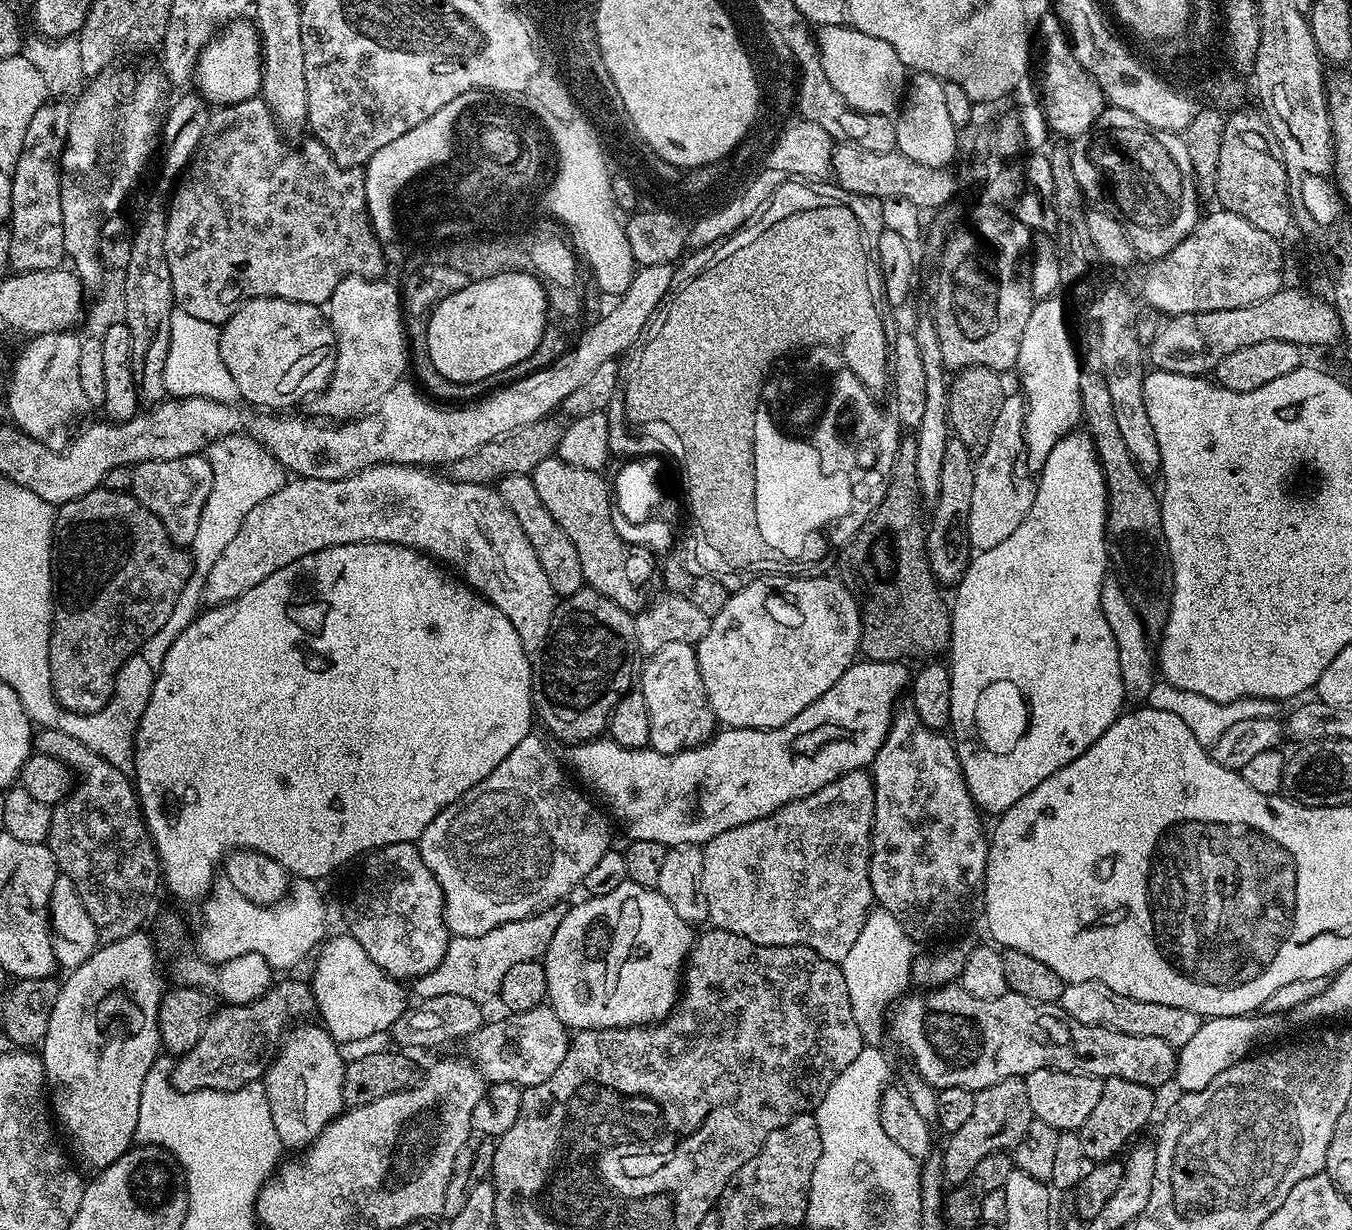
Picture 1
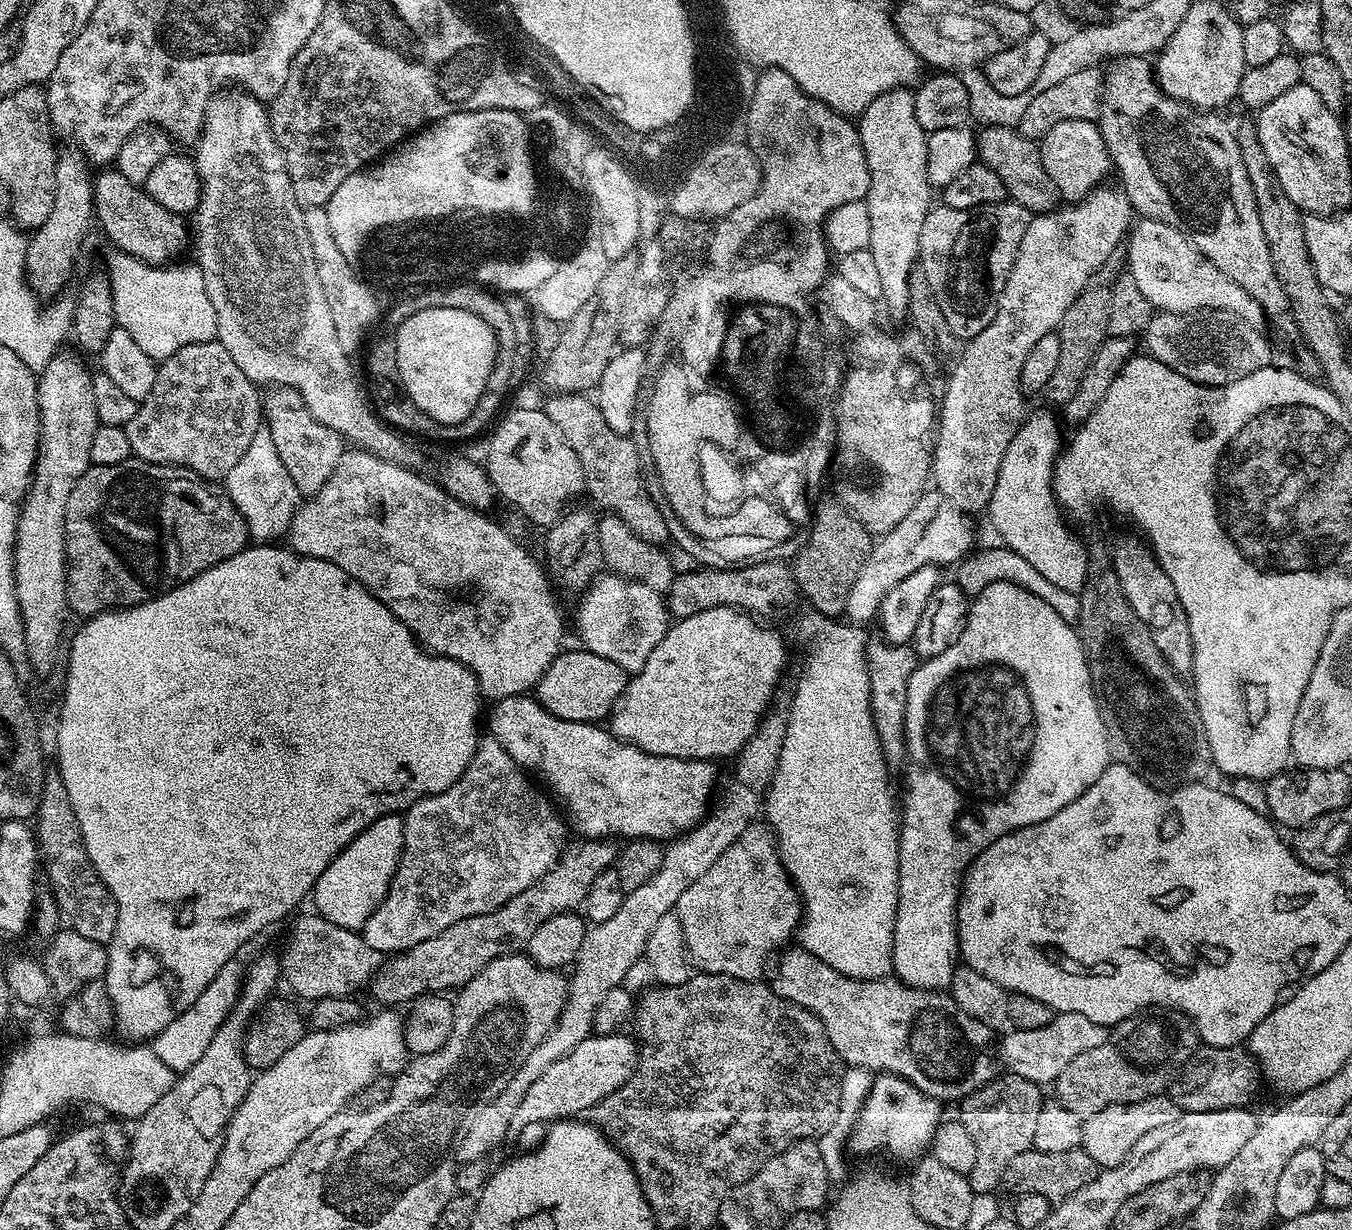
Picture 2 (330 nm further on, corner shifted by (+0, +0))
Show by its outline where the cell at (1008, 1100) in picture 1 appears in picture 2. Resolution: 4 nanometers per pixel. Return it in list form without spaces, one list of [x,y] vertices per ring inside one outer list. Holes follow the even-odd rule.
[[[1002,1076],[992,1079],[958,1104],[958,1119],[962,1126],[966,1126],[966,1130],[970,1130],[970,1138],[974,1138],[974,1147],[978,1150],[978,1158],[974,1158],[974,1170],[966,1174],[972,1191],[977,1196],[987,1192],[995,1193],[996,1187],[999,1189],[1003,1185],[1006,1166],[1010,1166],[1017,1154],[1033,1148],[1034,1129],[1042,1103],[1041,1085],[1021,1076]]]

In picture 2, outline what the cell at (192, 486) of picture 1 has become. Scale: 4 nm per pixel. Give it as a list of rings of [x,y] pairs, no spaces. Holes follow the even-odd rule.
[[[219,340],[182,346],[182,350],[170,358],[159,361],[154,390],[150,390],[146,399],[139,401],[134,418],[130,418],[130,422],[123,427],[129,439],[131,455],[151,464],[185,468],[209,482],[223,481],[230,470],[234,470],[238,458],[246,454],[246,446],[254,442],[254,434],[261,431],[262,396],[256,392],[259,392],[257,385],[246,378],[242,370],[238,370],[234,358],[230,358],[230,350],[226,350],[226,346],[222,346]]]

